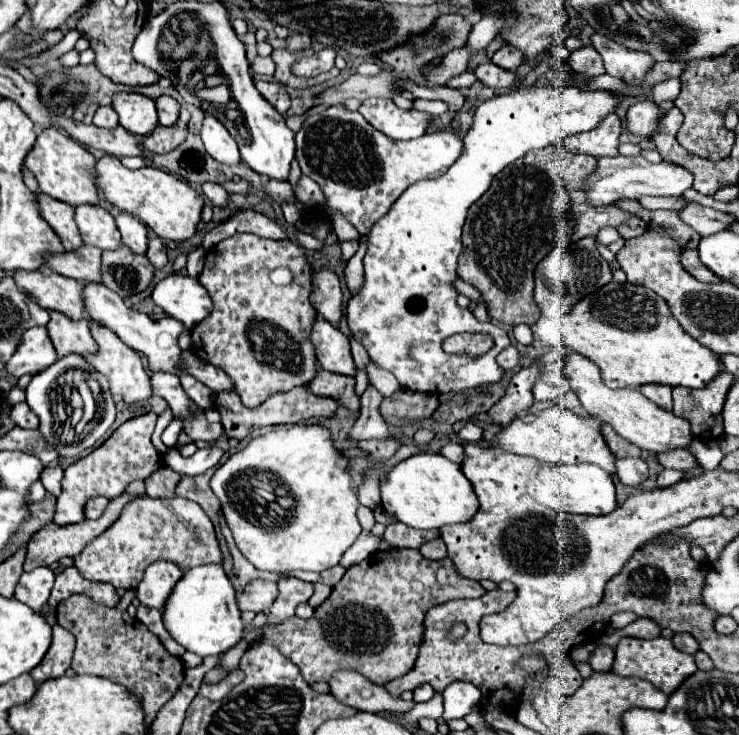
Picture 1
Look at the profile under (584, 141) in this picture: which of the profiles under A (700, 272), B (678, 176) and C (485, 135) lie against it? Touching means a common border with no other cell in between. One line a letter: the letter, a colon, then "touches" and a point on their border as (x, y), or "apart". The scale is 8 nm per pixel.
A: apart
B: touches (607, 156)
C: touches (591, 128)

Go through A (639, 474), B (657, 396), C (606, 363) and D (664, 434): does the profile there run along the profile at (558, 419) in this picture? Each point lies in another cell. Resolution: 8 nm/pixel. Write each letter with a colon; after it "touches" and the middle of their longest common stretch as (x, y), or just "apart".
A: touches (615, 466)
B: apart
C: apart
D: touches (595, 418)

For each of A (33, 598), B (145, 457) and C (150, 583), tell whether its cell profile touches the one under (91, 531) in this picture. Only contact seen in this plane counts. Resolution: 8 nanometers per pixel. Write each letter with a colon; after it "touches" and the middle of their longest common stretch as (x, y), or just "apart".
A: touches (35, 567)
B: touches (67, 523)
C: apart

